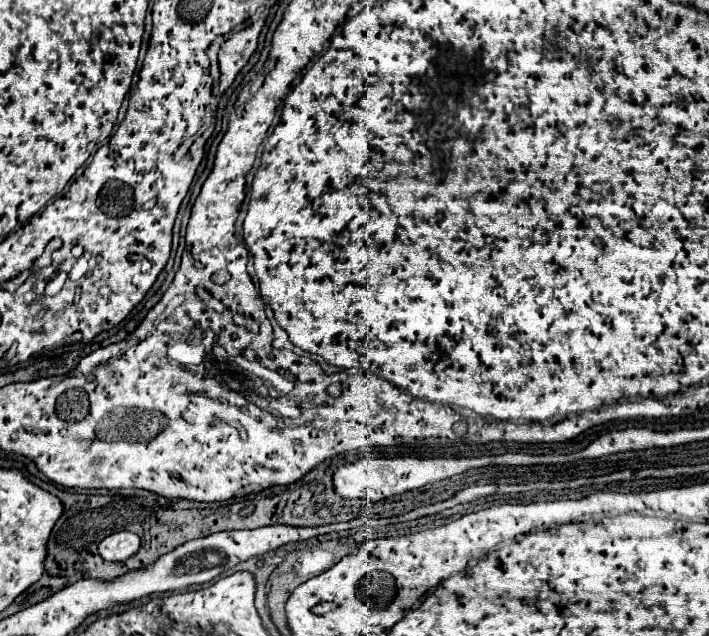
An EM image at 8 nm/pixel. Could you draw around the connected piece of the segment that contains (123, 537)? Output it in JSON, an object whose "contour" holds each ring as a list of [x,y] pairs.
{"contour":[[[132,532],[110,534],[98,546],[100,556],[104,560],[110,560],[110,562],[128,560],[132,554],[138,552],[138,548],[140,548],[140,538],[136,534],[132,534]]]}

